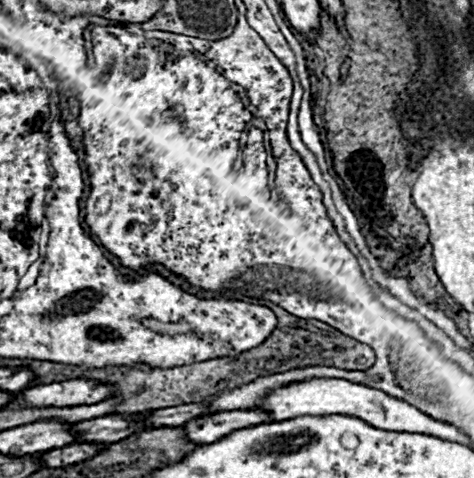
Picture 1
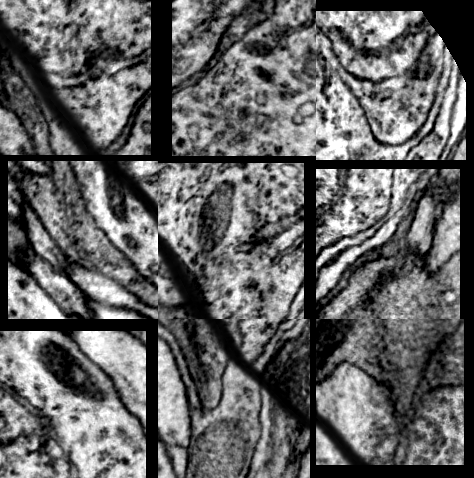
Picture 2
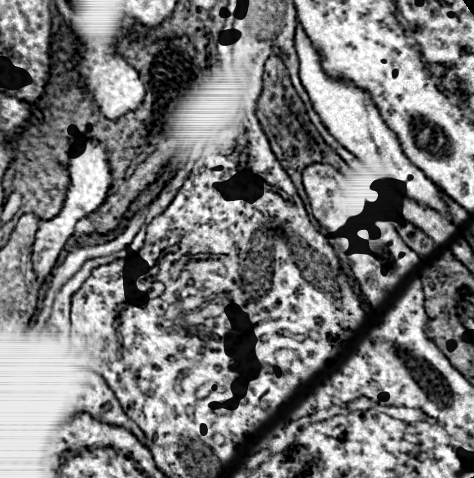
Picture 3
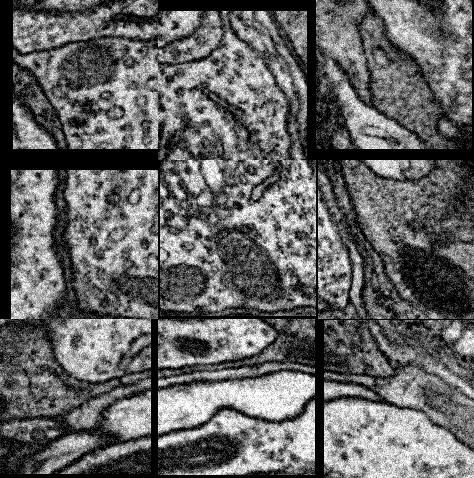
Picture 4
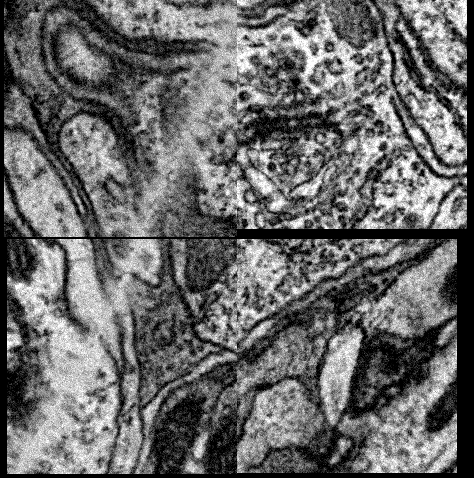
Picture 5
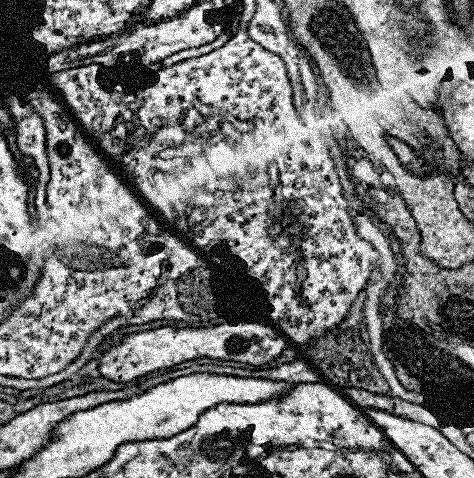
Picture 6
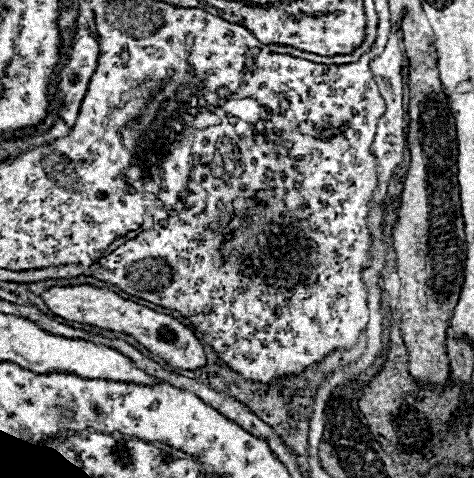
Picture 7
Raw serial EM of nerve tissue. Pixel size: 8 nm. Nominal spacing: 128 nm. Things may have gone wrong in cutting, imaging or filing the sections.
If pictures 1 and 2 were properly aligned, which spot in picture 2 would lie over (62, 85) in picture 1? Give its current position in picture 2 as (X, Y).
(275, 6)

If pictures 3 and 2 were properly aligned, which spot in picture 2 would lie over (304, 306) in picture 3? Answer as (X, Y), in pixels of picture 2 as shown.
(165, 203)

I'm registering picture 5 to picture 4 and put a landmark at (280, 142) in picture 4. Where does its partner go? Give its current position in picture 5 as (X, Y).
(340, 253)

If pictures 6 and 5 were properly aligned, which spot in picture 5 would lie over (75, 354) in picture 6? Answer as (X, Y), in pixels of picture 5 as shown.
(77, 99)

